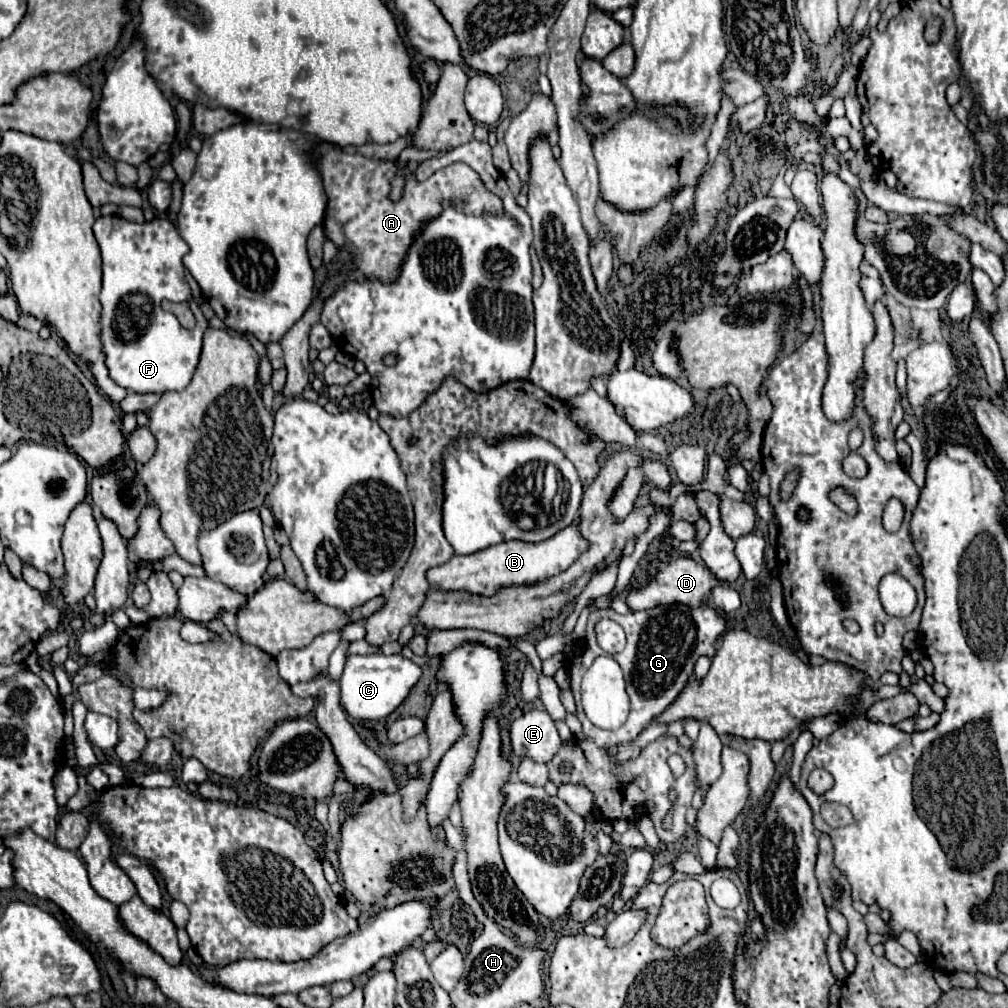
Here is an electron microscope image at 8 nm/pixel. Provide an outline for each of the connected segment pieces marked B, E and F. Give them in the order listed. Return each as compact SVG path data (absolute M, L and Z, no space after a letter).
M575 520L565 530L557 532L549 540L543 540L537 544L511 540L511 542L501 542L501 544L489 546L489 548L479 550L469 556L455 554L449 562L439 564L437 568L429 568L429 572L425 572L425 576L427 576L429 584L443 588L443 590L467 590L467 592L485 594L485 596L495 594L501 586L545 580L549 576L555 576L555 574L567 570L577 560L577 556L587 548L587 540L581 538L577 524L579 522Z
M545 708L527 710L511 724L511 750L517 758L529 756L533 762L549 762L561 748L553 718Z
M117 214L99 216L93 232L103 256L101 340L111 378L119 386L139 394L183 390L199 364L203 334L209 324L199 304L191 300L197 326L187 330L171 312L161 310L161 300L183 302L191 298L191 288L183 276L183 256L189 252L189 246L165 216L143 224Z

